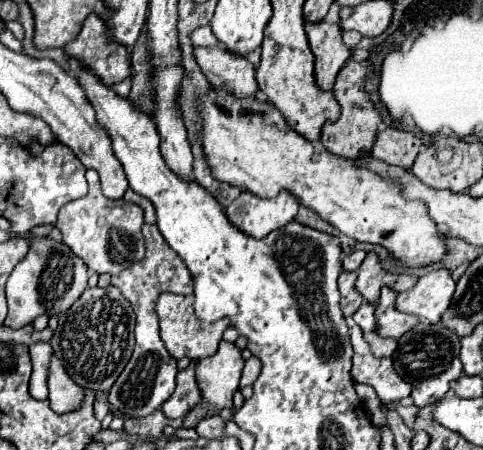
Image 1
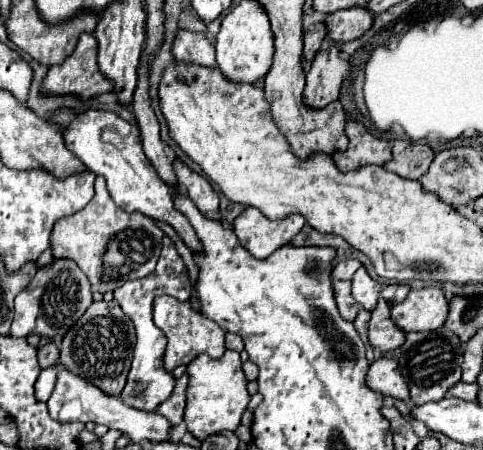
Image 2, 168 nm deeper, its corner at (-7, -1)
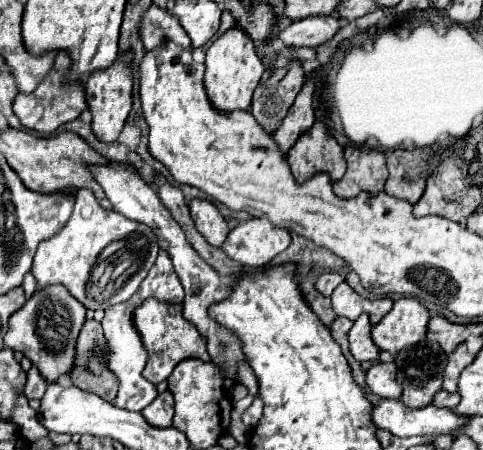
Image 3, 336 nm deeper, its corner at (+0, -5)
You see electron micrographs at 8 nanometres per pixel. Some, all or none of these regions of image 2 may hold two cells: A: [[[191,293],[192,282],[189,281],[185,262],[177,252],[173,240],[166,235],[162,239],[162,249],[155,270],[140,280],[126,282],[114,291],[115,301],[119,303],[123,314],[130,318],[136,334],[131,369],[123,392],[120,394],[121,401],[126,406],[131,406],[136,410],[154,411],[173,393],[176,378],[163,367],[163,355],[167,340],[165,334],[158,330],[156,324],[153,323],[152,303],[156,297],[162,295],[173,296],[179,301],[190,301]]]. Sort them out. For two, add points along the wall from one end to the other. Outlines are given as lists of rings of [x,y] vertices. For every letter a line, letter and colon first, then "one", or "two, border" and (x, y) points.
A: one

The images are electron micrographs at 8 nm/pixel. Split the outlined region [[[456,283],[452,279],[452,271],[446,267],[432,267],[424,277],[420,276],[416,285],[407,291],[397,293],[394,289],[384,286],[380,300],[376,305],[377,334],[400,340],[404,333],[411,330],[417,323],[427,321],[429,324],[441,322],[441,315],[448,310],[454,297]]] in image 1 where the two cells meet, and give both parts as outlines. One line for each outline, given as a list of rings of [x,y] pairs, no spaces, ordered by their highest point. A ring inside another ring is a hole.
[[[432,267],[424,277],[420,276],[411,289],[398,293],[396,310],[419,316],[429,324],[441,322],[441,315],[448,310],[454,297],[456,283],[452,271],[446,267]]]
[[[384,286],[381,290],[380,300],[377,301],[375,316],[377,334],[384,338],[390,337],[399,341],[404,333],[407,333],[422,320],[419,316],[397,311],[396,298],[398,298],[398,293],[394,289]]]

